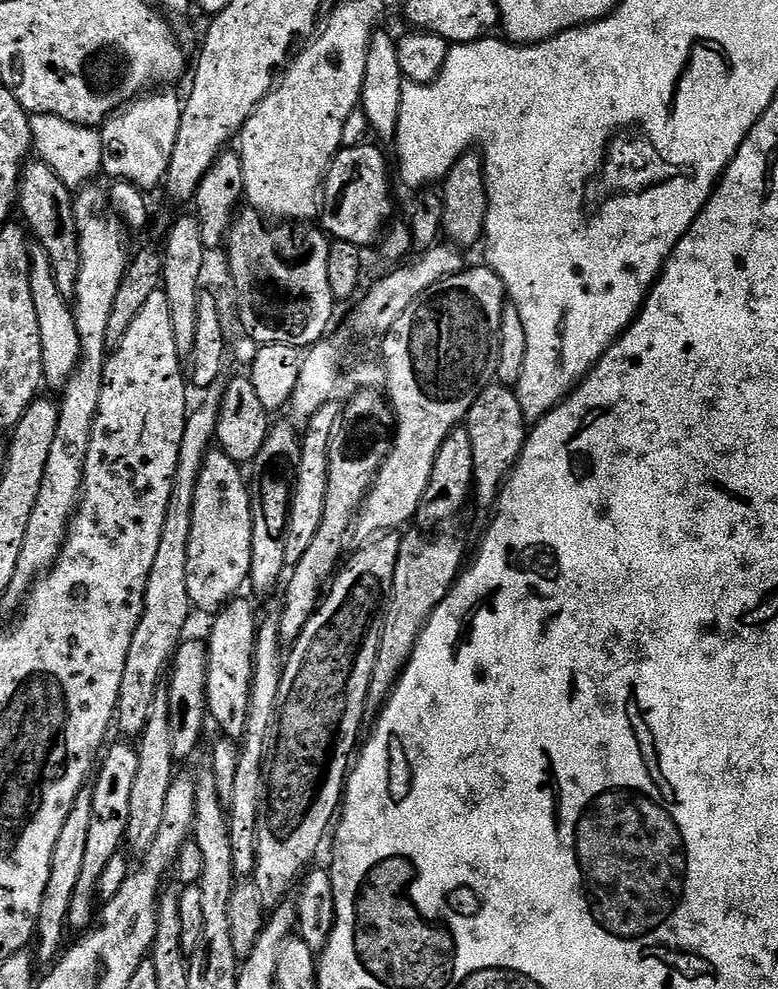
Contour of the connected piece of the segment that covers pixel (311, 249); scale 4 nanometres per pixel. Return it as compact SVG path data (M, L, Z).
M251 206L237 211L232 221L226 241L232 276L230 288L236 291L236 308L240 311L243 335L258 345L281 344L307 350L329 335L332 311L338 308L338 301L330 294L330 240L323 228L312 226L308 222L265 222Z

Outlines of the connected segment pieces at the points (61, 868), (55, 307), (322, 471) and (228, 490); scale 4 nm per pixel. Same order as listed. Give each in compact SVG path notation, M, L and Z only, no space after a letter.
M85 786L78 794L70 814L66 814L66 822L58 834L58 842L54 846L54 854L50 858L50 878L46 881L46 894L42 894L42 910L38 910L38 922L34 940L34 956L41 965L51 965L61 955L65 945L64 932L68 928L70 898L78 886L78 877L82 874L82 861L86 854L86 837L90 830L90 806L92 805L92 789Z
M38 246L30 252L30 294L34 298L34 311L38 314L38 326L42 334L42 362L44 363L44 384L47 387L63 389L76 363L80 360L80 339L76 330L76 313L69 297L58 290L58 282L54 282L54 270L50 266L50 258L46 250Z
M330 402L326 406L322 406L322 410L318 410L313 416L308 417L306 421L308 429L302 432L300 458L294 464L294 468L296 468L296 484L294 480L294 487L290 492L290 503L288 506L288 528L284 532L286 565L288 566L297 564L302 558L302 554L306 554L310 542L314 542L314 534L318 532L318 526L322 524L322 514L326 506L326 482L328 481L328 447L330 446L330 436L340 414L341 409L339 407L335 408L335 403Z
M209 451L204 459L194 494L192 510L192 529L190 544L186 550L186 594L190 594L190 602L198 613L215 614L237 595L240 587L248 584L250 574L250 546L252 545L252 515L250 502L252 494L249 481L244 481L241 465L235 464L225 452Z

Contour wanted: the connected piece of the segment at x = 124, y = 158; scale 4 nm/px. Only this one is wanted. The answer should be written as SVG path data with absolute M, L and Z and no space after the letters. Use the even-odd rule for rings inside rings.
M156 90L141 95L112 113L99 129L103 175L128 180L145 190L156 188L159 184L161 187L168 174L170 154L174 154L174 142L178 142L178 126L182 122L183 109L181 97L176 97L172 90Z

